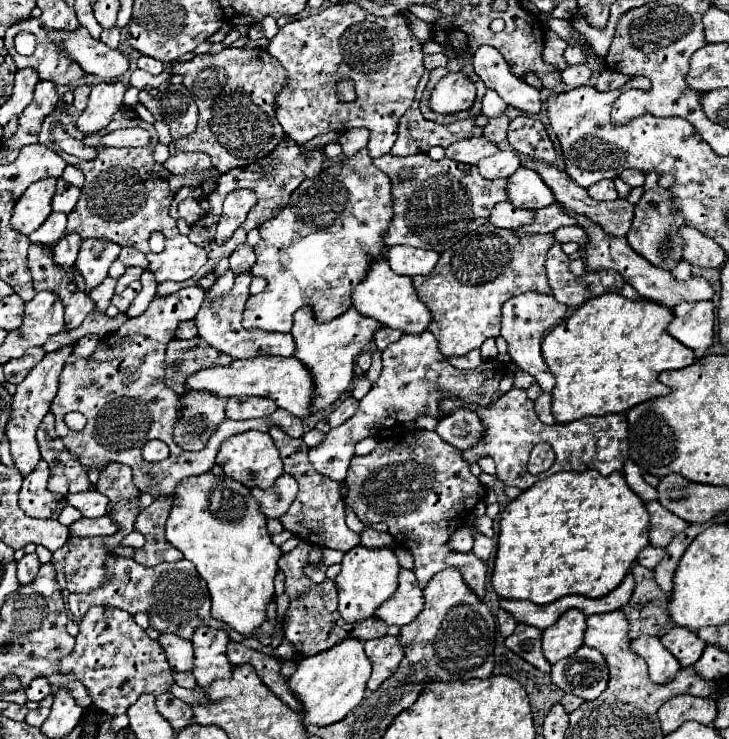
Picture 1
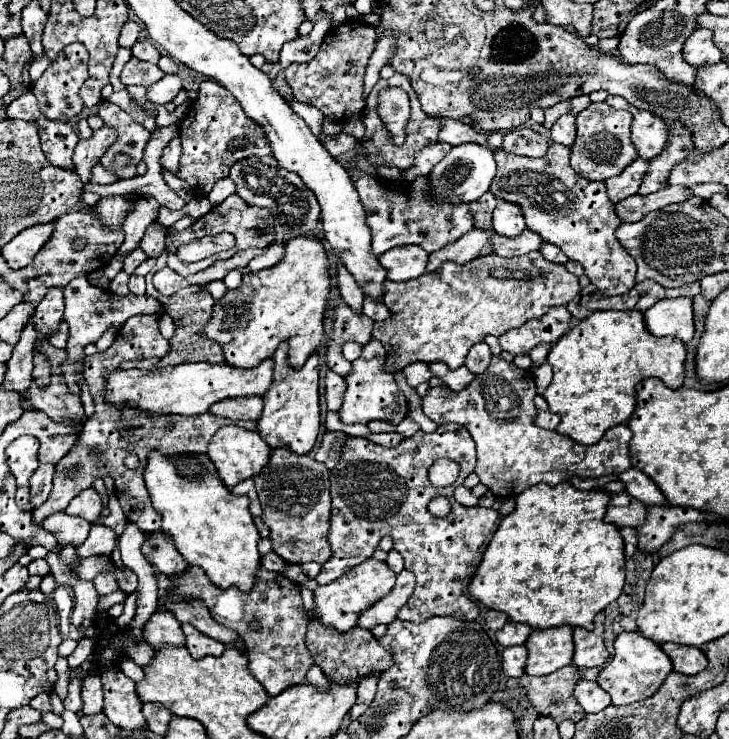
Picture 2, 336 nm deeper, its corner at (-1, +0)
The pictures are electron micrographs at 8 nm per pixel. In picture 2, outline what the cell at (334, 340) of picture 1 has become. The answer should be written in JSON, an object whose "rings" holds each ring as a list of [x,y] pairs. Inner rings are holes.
{"rings":[[[288,342],[280,344],[274,358],[274,380],[272,386],[266,390],[264,398],[264,412],[258,418],[258,434],[268,442],[272,450],[276,448],[290,448],[294,454],[308,454],[320,430],[320,408],[318,408],[318,356],[312,354],[302,368],[290,368],[288,364]]]}

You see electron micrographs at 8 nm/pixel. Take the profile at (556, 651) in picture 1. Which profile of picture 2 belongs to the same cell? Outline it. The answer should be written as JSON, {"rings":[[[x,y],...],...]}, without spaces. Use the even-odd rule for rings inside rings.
{"rings":[[[570,626],[534,630],[524,646],[528,648],[526,674],[530,676],[546,676],[562,666],[572,664],[574,642]]]}

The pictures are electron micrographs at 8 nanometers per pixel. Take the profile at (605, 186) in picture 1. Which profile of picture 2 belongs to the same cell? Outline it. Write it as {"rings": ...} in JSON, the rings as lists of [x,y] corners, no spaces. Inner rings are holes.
{"rings":[[[638,156],[636,160],[632,160],[632,164],[628,168],[624,168],[622,174],[606,180],[608,198],[616,204],[616,202],[620,202],[620,200],[636,194],[638,188],[640,188],[640,184],[642,184],[642,178],[648,172],[648,166],[650,166],[650,162],[648,160],[642,160]]]}

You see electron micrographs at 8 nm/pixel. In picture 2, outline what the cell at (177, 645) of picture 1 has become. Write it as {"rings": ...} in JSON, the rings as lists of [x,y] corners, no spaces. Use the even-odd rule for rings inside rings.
{"rings":[[[156,610],[144,626],[144,640],[150,646],[164,646],[164,644],[184,644],[184,632],[180,622],[168,610]]]}

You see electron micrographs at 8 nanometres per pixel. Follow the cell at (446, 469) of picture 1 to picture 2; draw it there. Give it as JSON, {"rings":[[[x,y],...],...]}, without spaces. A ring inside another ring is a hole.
{"rings":[[[442,424],[432,434],[426,434],[420,430],[414,436],[406,438],[396,448],[382,448],[382,446],[370,442],[368,438],[346,436],[346,442],[342,448],[342,458],[334,466],[334,470],[330,470],[332,514],[330,514],[328,542],[332,548],[332,558],[322,566],[322,570],[318,574],[318,584],[334,582],[338,576],[346,574],[350,568],[354,568],[362,560],[370,558],[374,554],[374,550],[378,548],[378,542],[384,536],[390,536],[394,540],[394,548],[404,556],[406,570],[410,570],[416,576],[416,588],[414,588],[408,604],[402,606],[398,612],[400,620],[424,622],[432,616],[454,616],[458,620],[476,620],[478,608],[468,596],[464,596],[464,584],[466,584],[466,578],[470,576],[470,570],[474,566],[480,546],[484,544],[484,540],[492,534],[492,530],[496,526],[498,512],[486,510],[486,508],[464,508],[452,496],[452,492],[458,486],[463,485],[466,476],[470,472],[474,472],[474,466],[476,466],[474,440],[472,440],[470,432],[458,424]],[[438,458],[452,458],[460,464],[460,474],[448,488],[436,488],[428,480],[428,468]],[[438,494],[446,496],[452,504],[452,512],[448,518],[434,518],[426,508],[428,502]]]}

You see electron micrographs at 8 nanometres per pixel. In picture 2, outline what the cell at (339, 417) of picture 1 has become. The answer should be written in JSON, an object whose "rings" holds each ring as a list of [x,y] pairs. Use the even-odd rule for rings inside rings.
{"rings":[[[328,370],[326,378],[324,378],[324,384],[326,384],[326,404],[328,404],[328,410],[338,412],[340,406],[342,406],[344,392],[346,392],[346,380],[342,376],[338,376],[336,372]]]}

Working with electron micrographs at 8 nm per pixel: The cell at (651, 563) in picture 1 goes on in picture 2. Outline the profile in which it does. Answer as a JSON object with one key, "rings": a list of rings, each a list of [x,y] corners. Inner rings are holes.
{"rings":[[[620,528],[620,534],[624,536],[624,552],[626,556],[632,556],[636,552],[636,530],[634,528]]]}

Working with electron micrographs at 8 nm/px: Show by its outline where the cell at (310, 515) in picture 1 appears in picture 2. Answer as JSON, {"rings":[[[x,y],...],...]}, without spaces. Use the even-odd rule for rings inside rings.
{"rings":[[[278,448],[272,452],[266,468],[252,480],[262,504],[260,518],[270,528],[272,550],[288,564],[324,564],[332,556],[326,540],[330,526],[330,482],[326,466],[310,456],[298,456],[288,448]]]}

